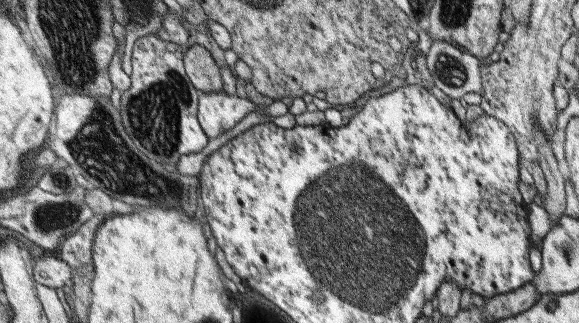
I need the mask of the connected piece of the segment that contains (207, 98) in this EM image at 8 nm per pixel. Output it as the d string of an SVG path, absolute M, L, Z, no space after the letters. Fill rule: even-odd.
M199 91L197 117L206 137L218 138L234 128L248 112L266 109L267 106L252 103L236 94Z

